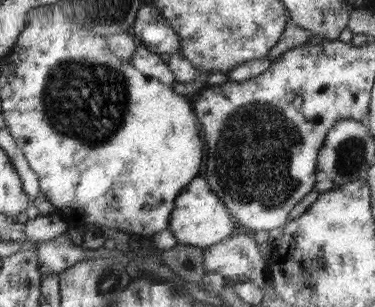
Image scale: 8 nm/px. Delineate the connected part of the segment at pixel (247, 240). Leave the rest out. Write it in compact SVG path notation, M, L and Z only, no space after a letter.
M242 232L231 236L203 252L203 264L207 273L217 272L227 281L253 281L261 286L270 280L266 272L267 258L259 253L255 238Z

